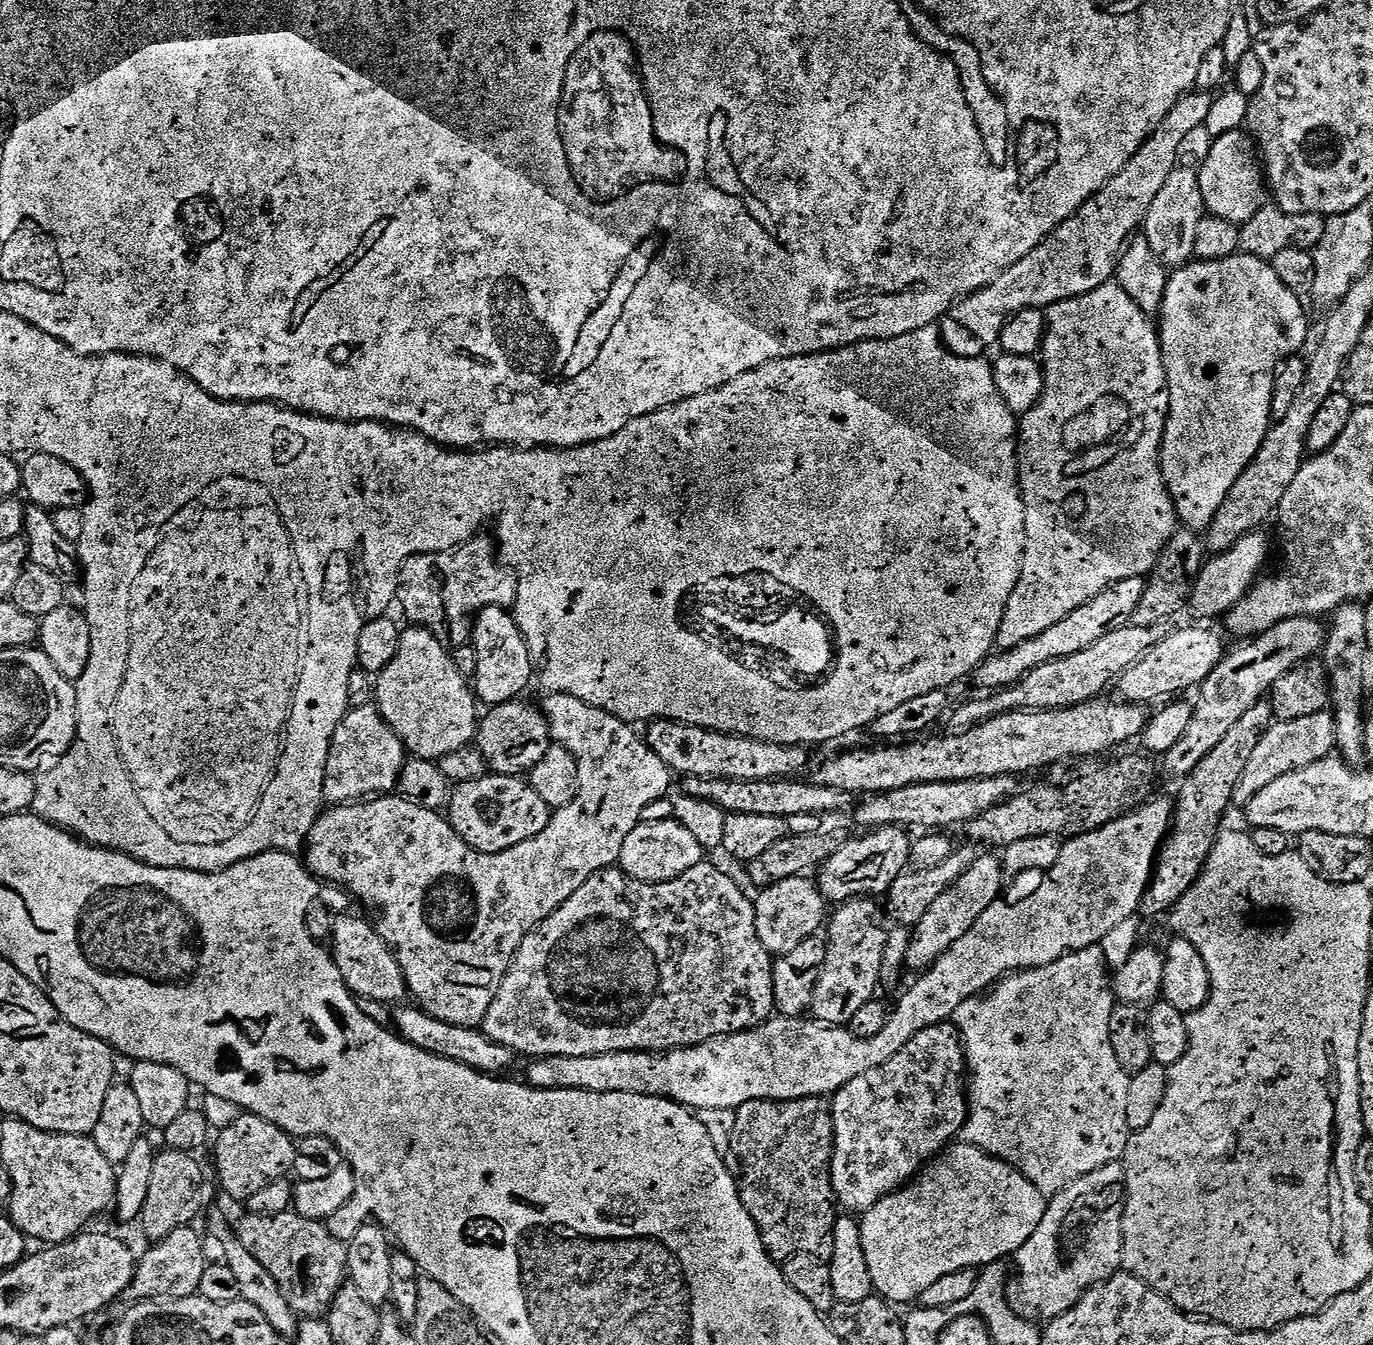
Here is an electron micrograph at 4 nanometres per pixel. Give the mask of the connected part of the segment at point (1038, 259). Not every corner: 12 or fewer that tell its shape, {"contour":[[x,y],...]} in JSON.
{"contour":[[1174,106],[1087,206],[951,320],[999,343],[1009,318],[1115,277],[1177,166]]}

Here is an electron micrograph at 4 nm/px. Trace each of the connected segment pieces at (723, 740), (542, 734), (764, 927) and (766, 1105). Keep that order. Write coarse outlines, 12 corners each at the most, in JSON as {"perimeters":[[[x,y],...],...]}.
{"perimeters":[[[656,718],[648,745],[673,773],[786,780],[809,749]],[[524,698],[489,707],[475,743],[499,775],[520,776],[554,742]],[[807,875],[755,897],[756,929],[773,954],[825,927],[823,891]],[[825,1097],[735,1109],[742,1199],[777,1261],[838,1208]]]}

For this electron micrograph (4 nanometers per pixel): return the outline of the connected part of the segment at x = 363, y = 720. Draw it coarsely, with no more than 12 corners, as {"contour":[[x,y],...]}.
{"contour":[[375,703],[349,707],[325,787],[347,806],[397,791],[406,747]]}

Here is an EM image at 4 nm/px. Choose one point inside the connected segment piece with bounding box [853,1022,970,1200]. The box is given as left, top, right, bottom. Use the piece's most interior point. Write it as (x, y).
(931, 1108)

